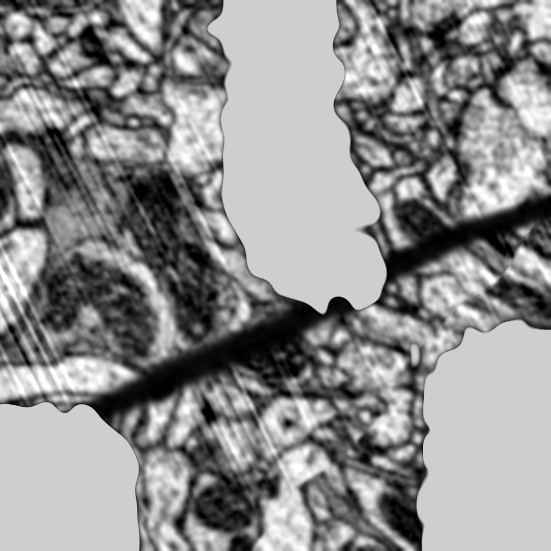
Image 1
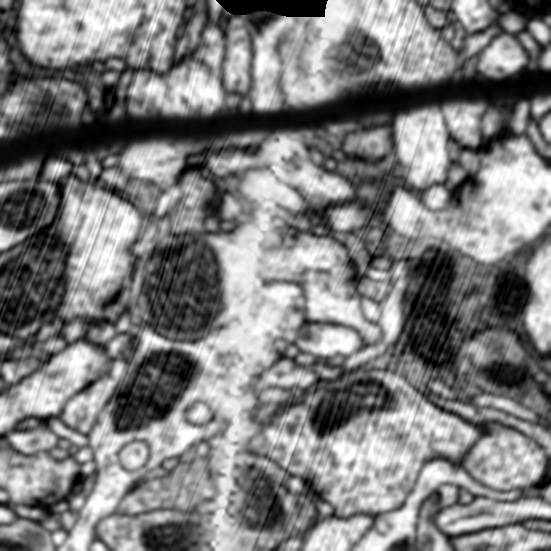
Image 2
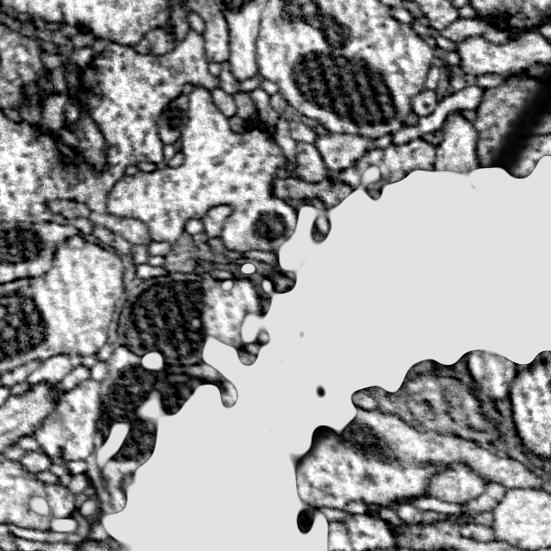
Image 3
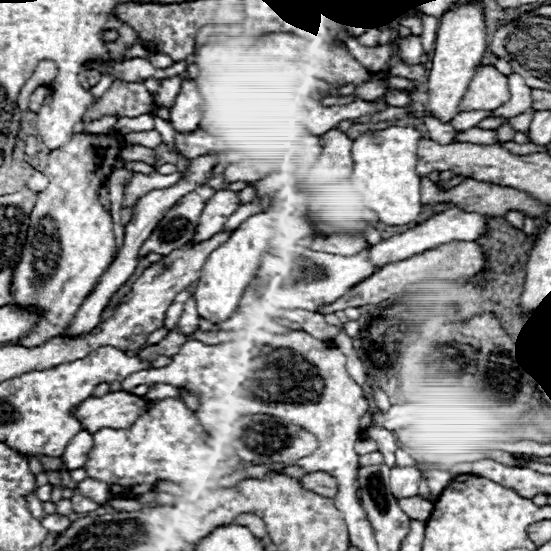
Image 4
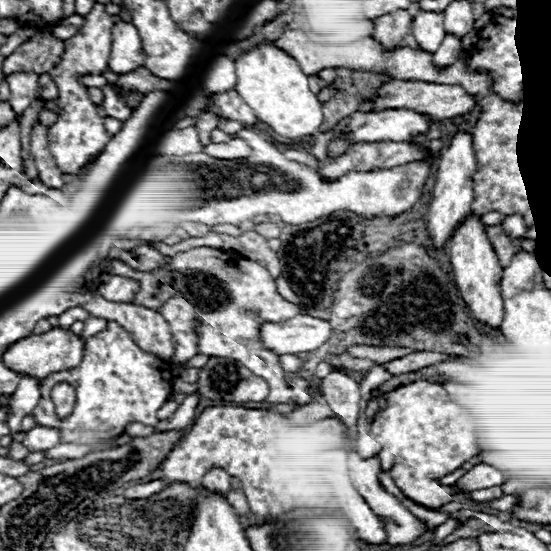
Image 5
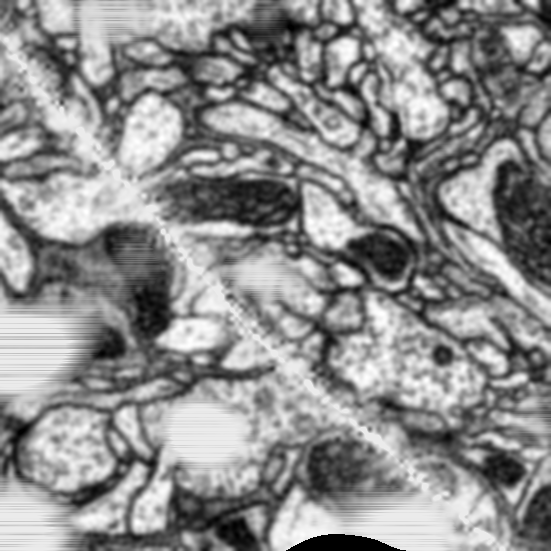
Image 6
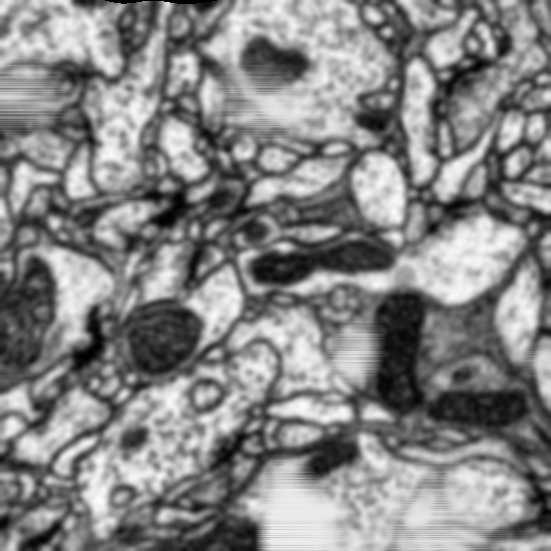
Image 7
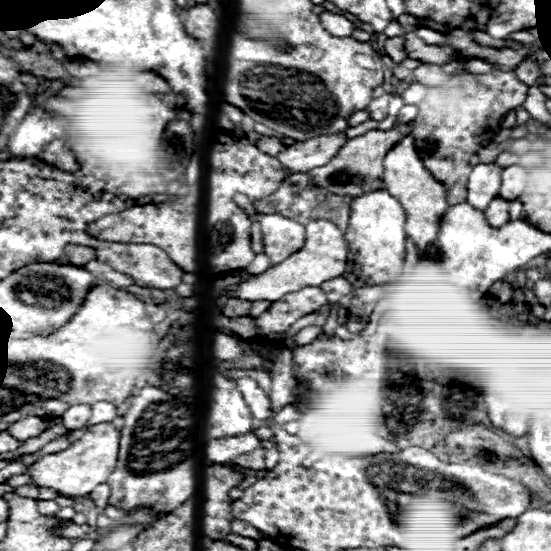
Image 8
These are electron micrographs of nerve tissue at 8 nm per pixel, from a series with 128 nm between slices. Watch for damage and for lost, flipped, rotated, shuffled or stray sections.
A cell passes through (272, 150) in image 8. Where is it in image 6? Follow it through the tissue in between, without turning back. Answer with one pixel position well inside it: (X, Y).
(336, 129)

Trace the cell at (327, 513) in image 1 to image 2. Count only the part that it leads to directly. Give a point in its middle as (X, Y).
(365, 460)

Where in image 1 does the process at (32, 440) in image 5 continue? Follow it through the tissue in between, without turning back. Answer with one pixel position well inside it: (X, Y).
(403, 454)

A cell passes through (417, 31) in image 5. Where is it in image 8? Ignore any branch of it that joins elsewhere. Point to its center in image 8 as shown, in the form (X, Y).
(483, 186)

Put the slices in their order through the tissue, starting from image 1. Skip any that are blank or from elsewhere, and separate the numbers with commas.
1, 4, 5, 6, 7, 2, 3, 8

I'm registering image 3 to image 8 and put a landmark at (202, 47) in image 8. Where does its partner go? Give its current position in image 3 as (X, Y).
(196, 17)

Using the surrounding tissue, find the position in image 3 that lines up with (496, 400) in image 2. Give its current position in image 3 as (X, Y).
(440, 417)

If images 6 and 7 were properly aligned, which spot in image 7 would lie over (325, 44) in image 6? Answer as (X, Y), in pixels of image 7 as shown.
(189, 120)

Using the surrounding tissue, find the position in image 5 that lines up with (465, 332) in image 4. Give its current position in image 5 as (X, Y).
(387, 238)

